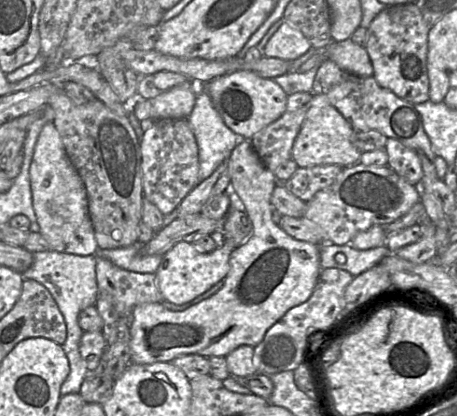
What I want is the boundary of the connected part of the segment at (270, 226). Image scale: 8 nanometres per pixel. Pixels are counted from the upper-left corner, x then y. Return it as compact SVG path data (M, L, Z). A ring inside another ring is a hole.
M243 140L239 141L238 144L231 151L230 156L227 160L227 167L231 181L231 192L235 197L237 203L243 208L243 210L247 213L248 217L252 222L252 232L247 240L240 246L236 247L229 258L229 272L224 279L223 287L214 295L201 301L198 304L192 305L189 308L183 311L172 311L170 309L165 308L162 303L144 303L138 305L134 308L132 312L132 319L130 321L130 357L131 363L133 364L153 364L156 362L172 362L174 359L178 357L182 357L185 355L196 354L203 357L212 357L212 356L223 356L226 357L230 352L235 350L237 347L241 345L249 345L252 347L257 346L264 338L267 330L272 327L275 323L277 323L291 308L296 307L304 302L306 302L317 283L321 268L320 268L320 251L319 246L315 244L311 244L304 241L299 241L291 236L289 236L284 230L282 230L278 226L278 214L273 212L273 207L271 204L271 195L273 190L278 182L275 174L268 170L257 153L252 147L251 140Z

